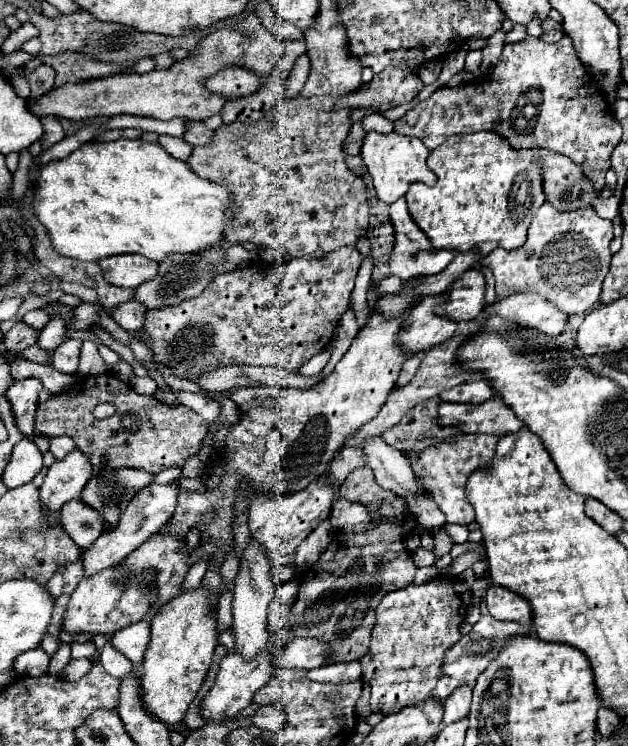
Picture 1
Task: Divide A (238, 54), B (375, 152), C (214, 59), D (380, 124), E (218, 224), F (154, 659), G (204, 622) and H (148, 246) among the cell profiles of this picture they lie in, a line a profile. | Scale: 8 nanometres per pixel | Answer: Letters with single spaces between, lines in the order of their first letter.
A C
B
D
E H
F G

